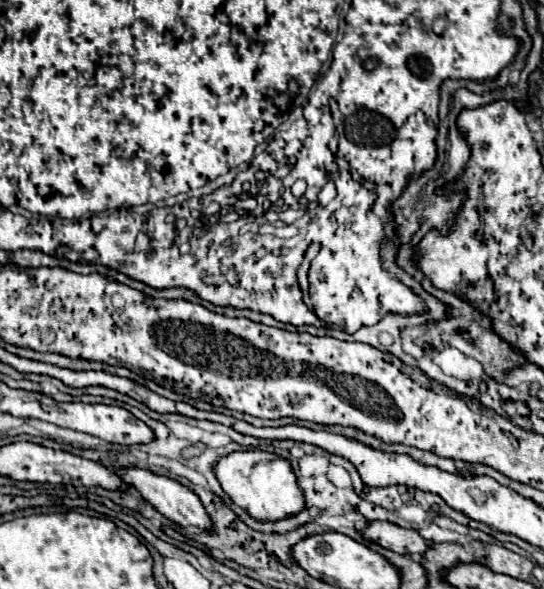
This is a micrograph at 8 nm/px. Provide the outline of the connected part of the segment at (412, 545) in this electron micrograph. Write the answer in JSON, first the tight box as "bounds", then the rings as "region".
{"bounds":[363,521,429,557],"region":[[[375,521],[371,525],[367,525],[363,531],[365,539],[391,549],[395,553],[403,553],[403,555],[413,555],[413,557],[421,557],[425,555],[429,543],[413,529],[403,529],[395,523],[389,521]]]}

